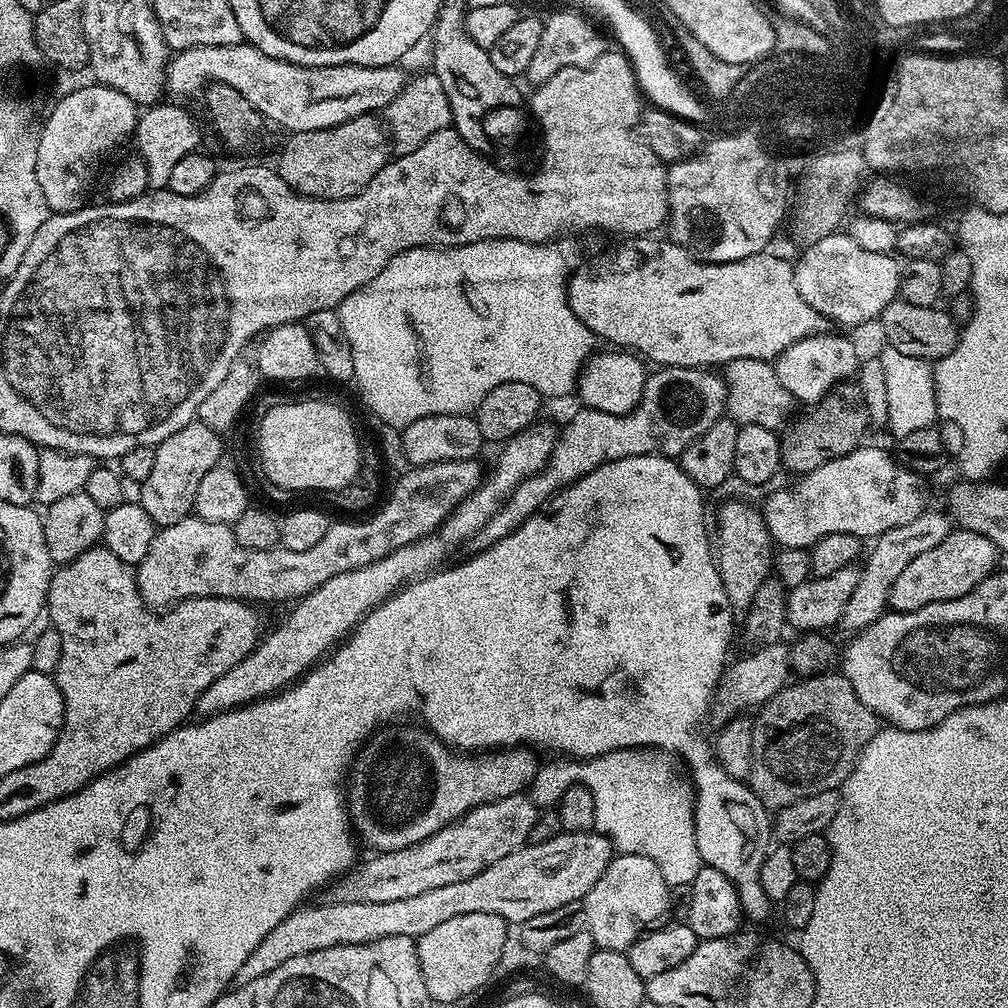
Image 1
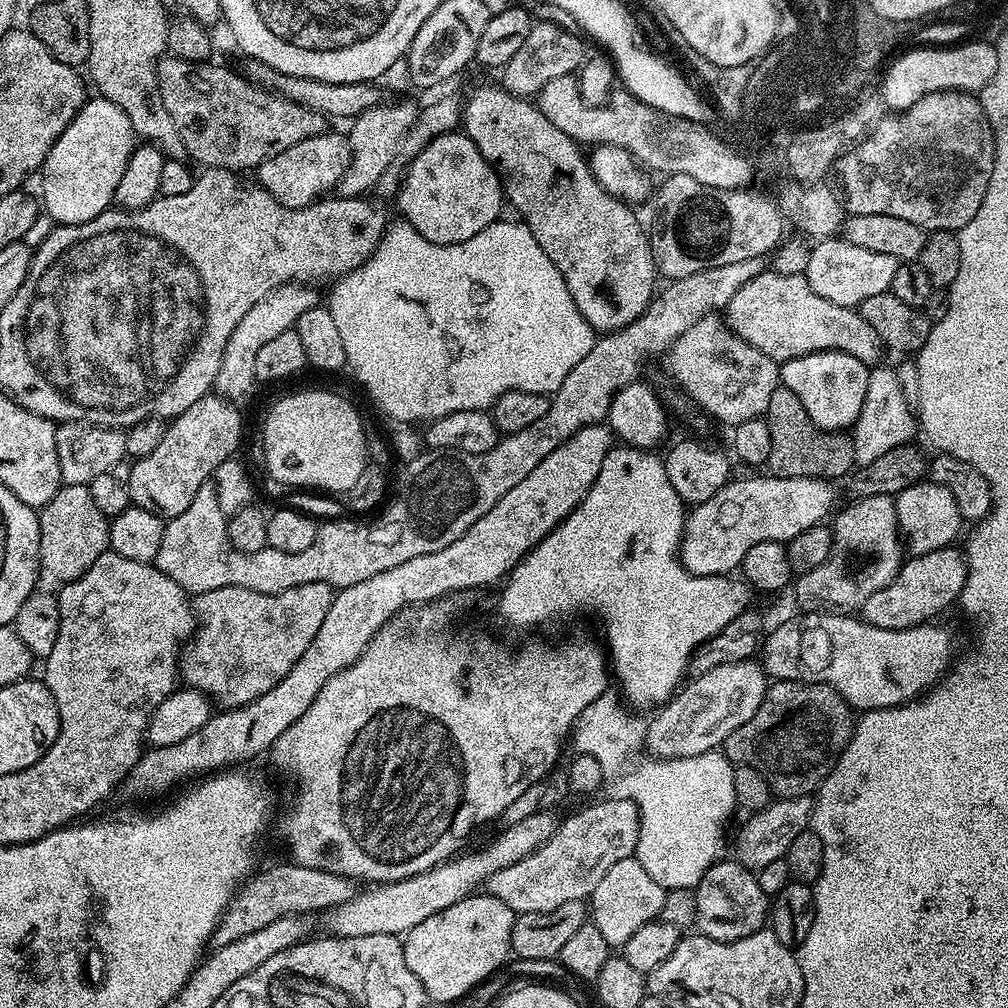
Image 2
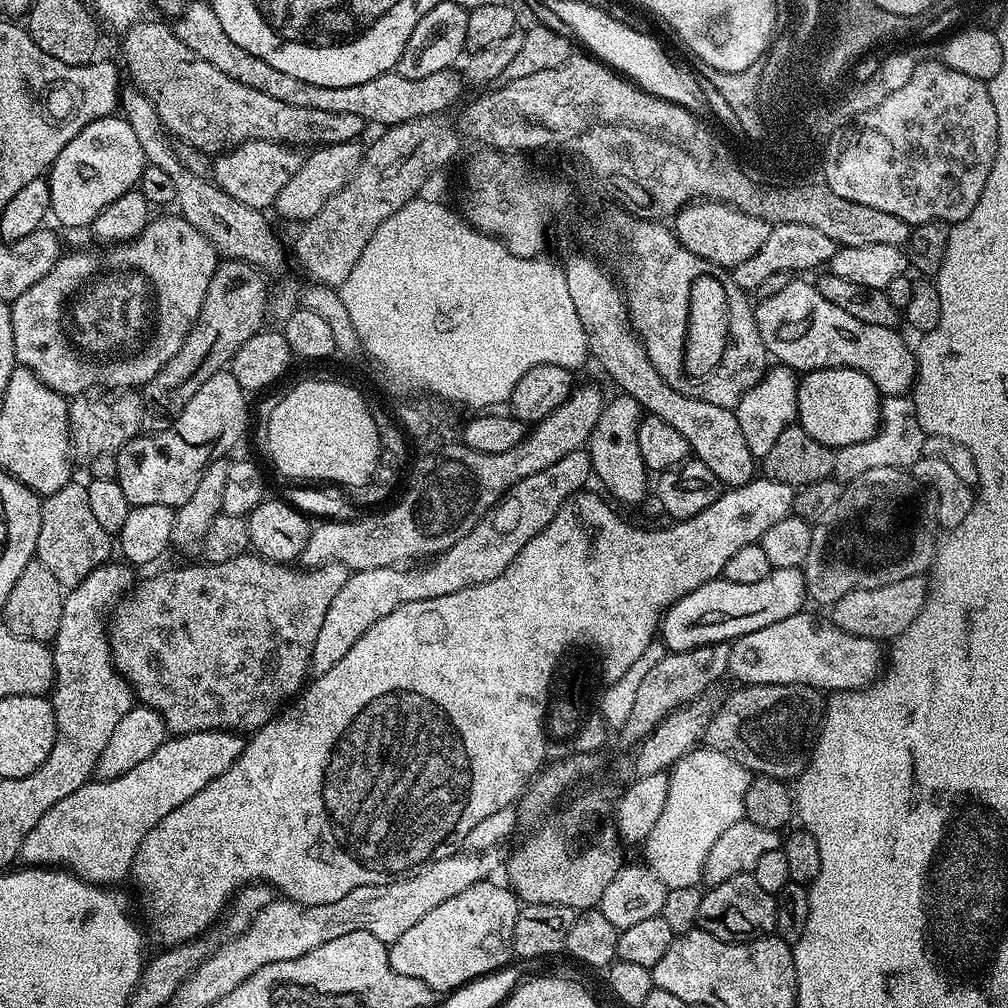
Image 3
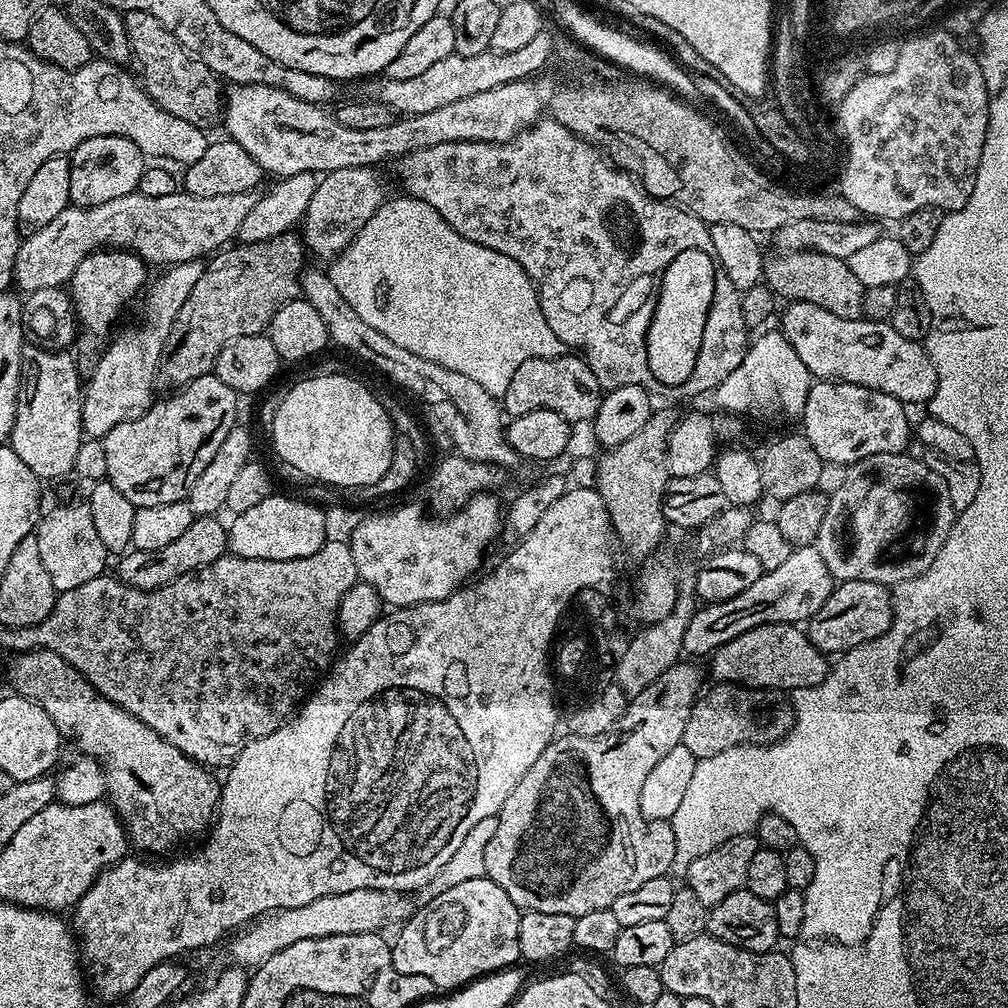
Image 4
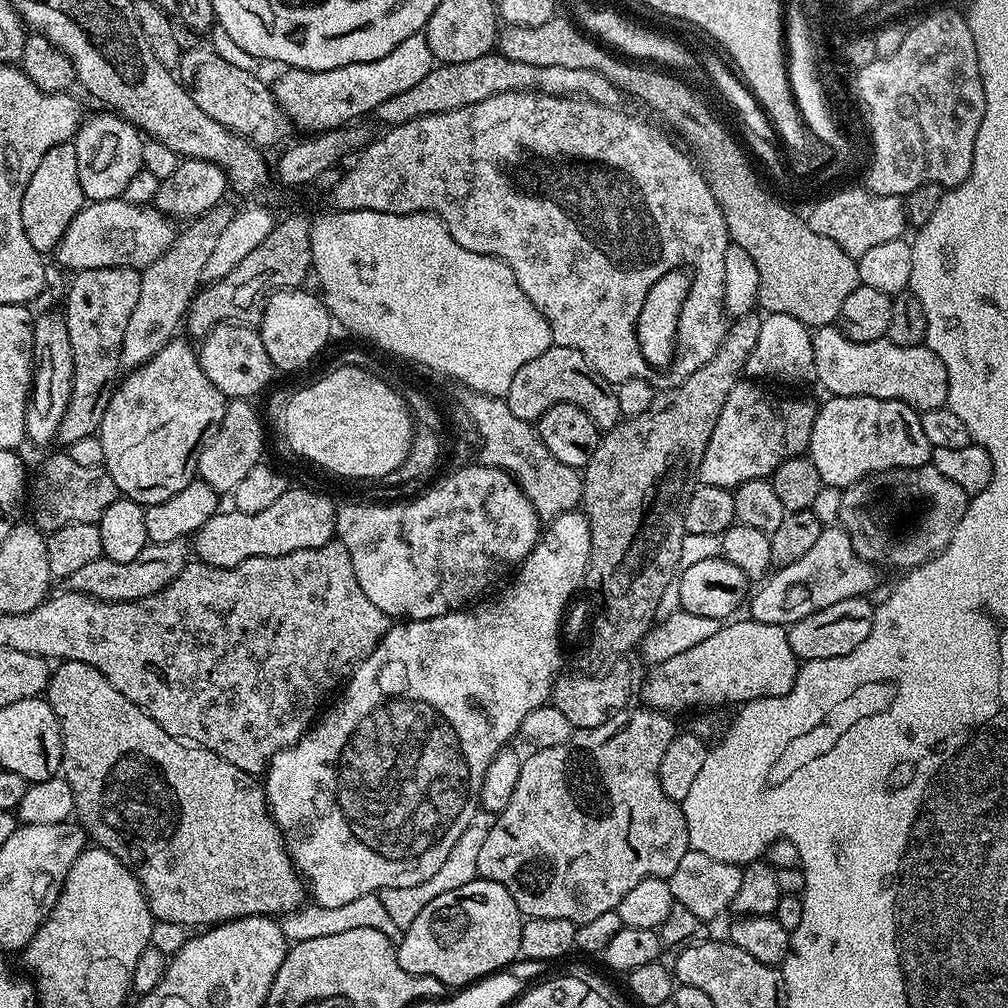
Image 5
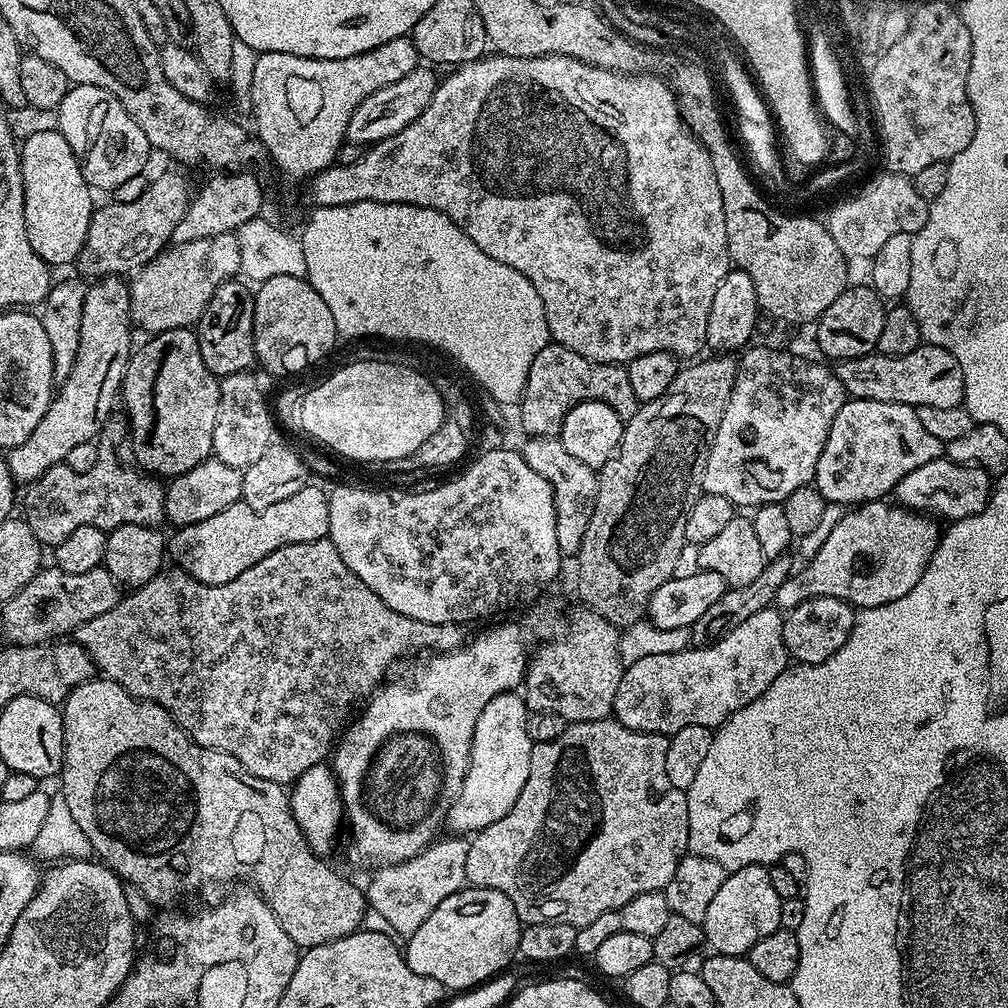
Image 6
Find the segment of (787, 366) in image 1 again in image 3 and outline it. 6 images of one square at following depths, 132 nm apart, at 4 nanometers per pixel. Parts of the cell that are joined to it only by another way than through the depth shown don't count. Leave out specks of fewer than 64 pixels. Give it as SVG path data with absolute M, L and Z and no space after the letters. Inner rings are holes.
M823 368L803 373L796 385L796 414L801 428L818 438L818 442L833 450L866 442L880 428L880 392L862 374L853 368Z

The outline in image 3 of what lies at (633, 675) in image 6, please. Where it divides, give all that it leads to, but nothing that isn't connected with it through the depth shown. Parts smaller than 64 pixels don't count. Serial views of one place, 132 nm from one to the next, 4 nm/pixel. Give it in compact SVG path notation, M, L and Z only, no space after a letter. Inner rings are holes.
M802 610L782 622L773 622L762 630L740 636L731 641L732 653L728 663L729 673L740 679L741 685L750 684L805 684L811 688L827 690L829 693L856 692L859 688L869 688L879 681L886 668L886 652L881 641L862 638L842 630L831 619L819 620L808 610Z

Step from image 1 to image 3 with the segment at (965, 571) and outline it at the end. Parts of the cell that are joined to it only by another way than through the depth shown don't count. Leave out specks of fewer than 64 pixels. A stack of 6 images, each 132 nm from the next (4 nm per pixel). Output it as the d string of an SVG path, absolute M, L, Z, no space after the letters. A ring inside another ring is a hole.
M919 575L890 582L889 585L878 586L876 589L856 589L831 605L830 619L833 624L855 636L891 642L907 630L914 618L918 618L928 597L929 587L929 581Z

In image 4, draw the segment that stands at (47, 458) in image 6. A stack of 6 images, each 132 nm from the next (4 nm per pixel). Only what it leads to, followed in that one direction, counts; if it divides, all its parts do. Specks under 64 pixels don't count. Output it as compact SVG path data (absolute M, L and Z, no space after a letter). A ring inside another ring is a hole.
M102 248L99 252L92 252L86 258L82 258L82 262L78 262L78 270L74 270L70 281L70 295L72 310L80 331L78 336L80 345L74 348L74 352L81 369L91 370L96 365L100 353L104 351L113 335L112 323L119 318L120 311L128 304L128 299L140 287L141 289L145 287L149 279L148 272L149 265L144 263L141 256L122 248Z

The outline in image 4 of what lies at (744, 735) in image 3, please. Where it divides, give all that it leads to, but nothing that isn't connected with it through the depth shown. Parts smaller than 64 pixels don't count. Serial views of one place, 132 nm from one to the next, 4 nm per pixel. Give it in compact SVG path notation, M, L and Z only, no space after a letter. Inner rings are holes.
M716 682L711 686L713 688L708 693L705 691L697 699L696 705L690 710L690 718L686 718L682 743L697 760L714 758L714 754L722 754L722 750L730 750L730 746L739 744L772 744L775 740L781 740L796 721L796 712L792 708L791 699L783 691L775 688L747 688L745 684L723 682Z

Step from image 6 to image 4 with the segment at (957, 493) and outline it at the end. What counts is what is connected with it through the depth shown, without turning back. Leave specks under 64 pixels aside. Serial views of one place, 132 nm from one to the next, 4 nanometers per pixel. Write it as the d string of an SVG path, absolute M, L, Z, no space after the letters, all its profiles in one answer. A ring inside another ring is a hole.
M904 452L868 455L861 462L856 462L847 467L848 472L845 481L842 482L842 487L834 490L834 494L828 497L826 518L822 518L822 530L818 530L818 538L814 546L822 554L822 560L826 562L830 574L837 581L870 581L889 586L898 585L902 581L924 573L934 558L937 557L942 548L942 543L949 536L952 523L956 520L958 513L956 507L950 502L950 490L946 490L946 482L942 482L942 478L938 474L934 474L934 470L930 470L930 466L921 457L919 460L916 456L908 455Z

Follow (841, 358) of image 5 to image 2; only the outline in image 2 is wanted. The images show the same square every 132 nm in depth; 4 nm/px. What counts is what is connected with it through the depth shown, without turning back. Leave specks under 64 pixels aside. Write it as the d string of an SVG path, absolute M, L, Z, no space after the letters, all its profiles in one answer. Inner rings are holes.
M773 270L759 272L757 276L750 278L750 282L746 282L746 286L742 286L742 290L734 294L734 298L730 298L726 315L727 327L735 335L741 336L746 343L754 345L762 350L762 354L777 362L826 350L854 354L858 362L869 366L879 365L885 359L883 356L886 355L886 349L874 326L870 326L870 322L866 322L866 318L862 318L856 308L838 306L834 302L826 302L822 294L814 294L805 275L787 276Z

